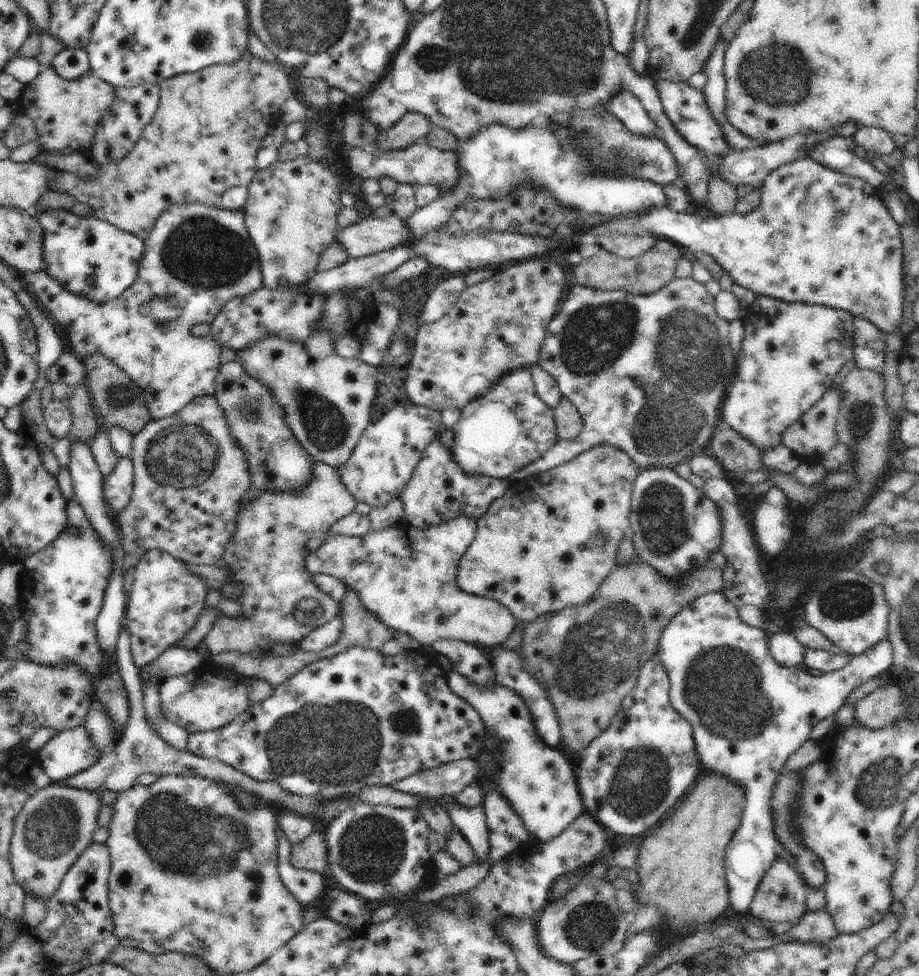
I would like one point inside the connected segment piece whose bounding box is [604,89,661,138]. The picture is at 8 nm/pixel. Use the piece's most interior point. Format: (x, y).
(624, 105)

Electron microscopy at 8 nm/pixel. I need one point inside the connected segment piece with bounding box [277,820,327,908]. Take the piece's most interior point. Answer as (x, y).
(308, 887)

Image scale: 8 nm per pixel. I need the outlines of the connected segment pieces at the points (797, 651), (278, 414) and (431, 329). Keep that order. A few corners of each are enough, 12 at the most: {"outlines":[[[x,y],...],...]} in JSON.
{"outlines":[[[789,632],[770,633],[769,651],[784,668],[800,666],[807,647]],[[238,359],[213,397],[245,452],[244,509],[308,486],[315,461]],[[548,256],[419,327],[405,398],[462,410],[538,367],[566,282]]]}

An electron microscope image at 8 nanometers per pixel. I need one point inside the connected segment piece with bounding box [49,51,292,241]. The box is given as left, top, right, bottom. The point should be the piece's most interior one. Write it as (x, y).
(209, 125)

